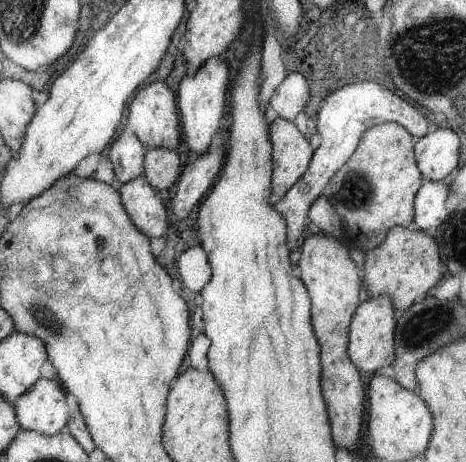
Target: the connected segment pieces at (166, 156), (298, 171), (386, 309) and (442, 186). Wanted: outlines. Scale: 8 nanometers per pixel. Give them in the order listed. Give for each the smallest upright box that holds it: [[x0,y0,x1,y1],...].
[[143,148,180,192],[271,117,315,200],[352,296,398,374],[412,181,450,232]]

